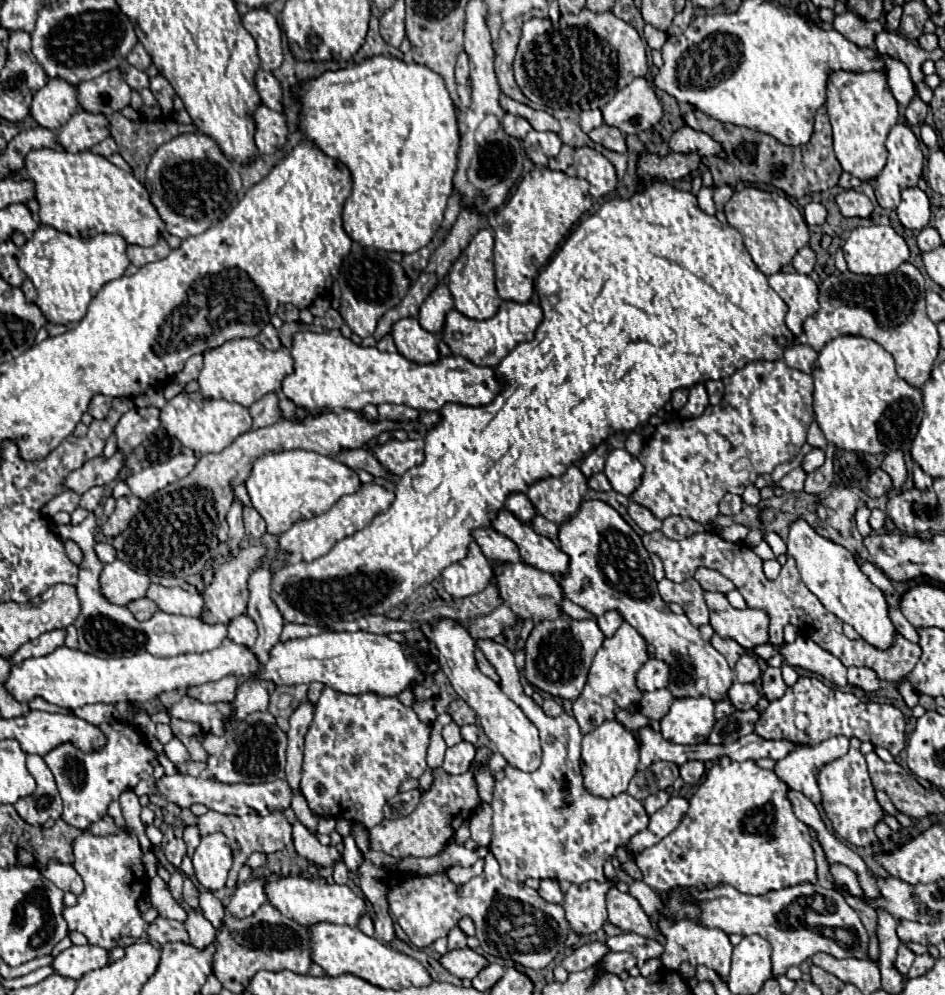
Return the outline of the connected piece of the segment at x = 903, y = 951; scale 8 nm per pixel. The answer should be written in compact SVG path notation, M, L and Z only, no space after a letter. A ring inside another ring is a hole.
M902 944L900 948L898 948L898 958L896 958L896 968L898 968L898 972L902 974L902 976L906 976L908 974L908 970L910 970L910 966L912 966L912 962L914 962L914 958L916 958L916 954L906 946L906 944Z

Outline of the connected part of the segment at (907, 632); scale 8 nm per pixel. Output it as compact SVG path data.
M890 608L890 620L894 622L894 626L896 626L896 630L898 630L898 634L902 634L906 640L910 640L910 642L914 642L914 644L918 644L918 640L920 640L920 636L918 636L918 630L902 616L902 612L900 610L894 610L894 608Z

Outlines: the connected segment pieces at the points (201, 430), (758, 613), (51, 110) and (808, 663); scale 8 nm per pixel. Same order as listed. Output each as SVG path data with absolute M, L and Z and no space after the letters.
M180 392L174 398L170 398L166 406L160 408L160 422L170 436L178 438L186 448L194 450L196 454L222 452L252 426L248 408L226 400L204 398L200 392Z
M704 594L710 610L710 626L722 638L732 638L744 648L754 648L768 642L768 618L762 610L736 610L724 594Z
M50 78L48 84L34 94L30 114L32 118L48 128L62 128L78 112L78 90L62 78Z
M798 634L794 644L782 646L782 656L786 658L786 664L800 666L814 674L820 674L840 688L848 684L846 666L836 656L832 656L828 650L820 648L814 640L806 638L804 634Z

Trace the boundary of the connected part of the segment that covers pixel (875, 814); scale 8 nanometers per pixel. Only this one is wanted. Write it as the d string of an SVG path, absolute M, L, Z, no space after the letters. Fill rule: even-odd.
M852 738L848 754L826 764L820 770L818 786L822 792L822 808L824 808L826 816L830 818L834 832L840 838L844 838L848 844L870 846L870 844L878 842L874 828L878 822L884 820L884 810L876 800L876 792L874 792L874 786L870 782L866 760L860 752L860 744L862 742L858 738Z

